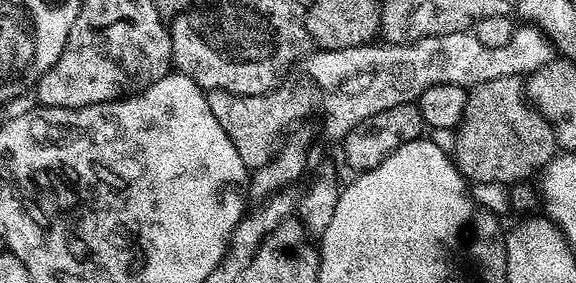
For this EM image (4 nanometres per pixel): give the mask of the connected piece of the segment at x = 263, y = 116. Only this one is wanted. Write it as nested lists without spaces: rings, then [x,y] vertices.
[[[533,25],[515,26],[512,41],[497,49],[480,45],[470,31],[424,37],[415,43],[371,41],[352,49],[311,50],[266,95],[211,91],[206,100],[216,121],[220,121],[220,129],[236,145],[240,161],[244,161],[247,169],[257,169],[274,158],[281,135],[309,115],[319,115],[323,133],[341,141],[364,117],[384,113],[392,105],[414,103],[432,85],[460,85],[469,89],[484,81],[496,81],[496,77],[528,76],[555,57],[554,44]]]

